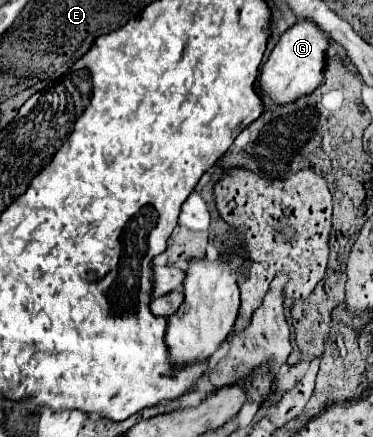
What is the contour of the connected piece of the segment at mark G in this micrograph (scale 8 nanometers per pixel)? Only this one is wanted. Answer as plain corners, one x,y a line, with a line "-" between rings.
297,20
289,30
281,34
277,46
269,54
259,76
261,90
267,92
275,104
289,104
295,102
299,96
313,92
323,80
329,44
331,38
319,26
315,26
315,22

